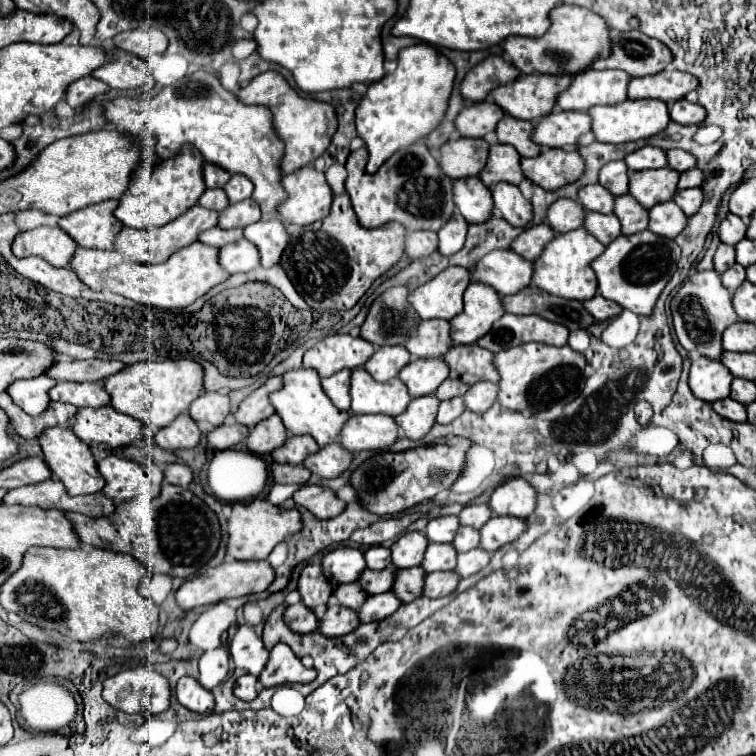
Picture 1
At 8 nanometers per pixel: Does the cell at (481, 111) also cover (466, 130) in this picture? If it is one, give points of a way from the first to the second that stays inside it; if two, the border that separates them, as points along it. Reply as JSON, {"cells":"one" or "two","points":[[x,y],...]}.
{"cells":"one","points":[[472,128]]}

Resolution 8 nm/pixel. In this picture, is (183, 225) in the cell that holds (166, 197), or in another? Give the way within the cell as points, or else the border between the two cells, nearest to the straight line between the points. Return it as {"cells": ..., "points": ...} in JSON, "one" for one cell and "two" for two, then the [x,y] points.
{"cells":"two","points":[[130,228],[146,230],[159,228],[164,226],[164,224],[168,224],[168,222],[172,222],[178,216],[185,214],[192,206],[198,203]]}

